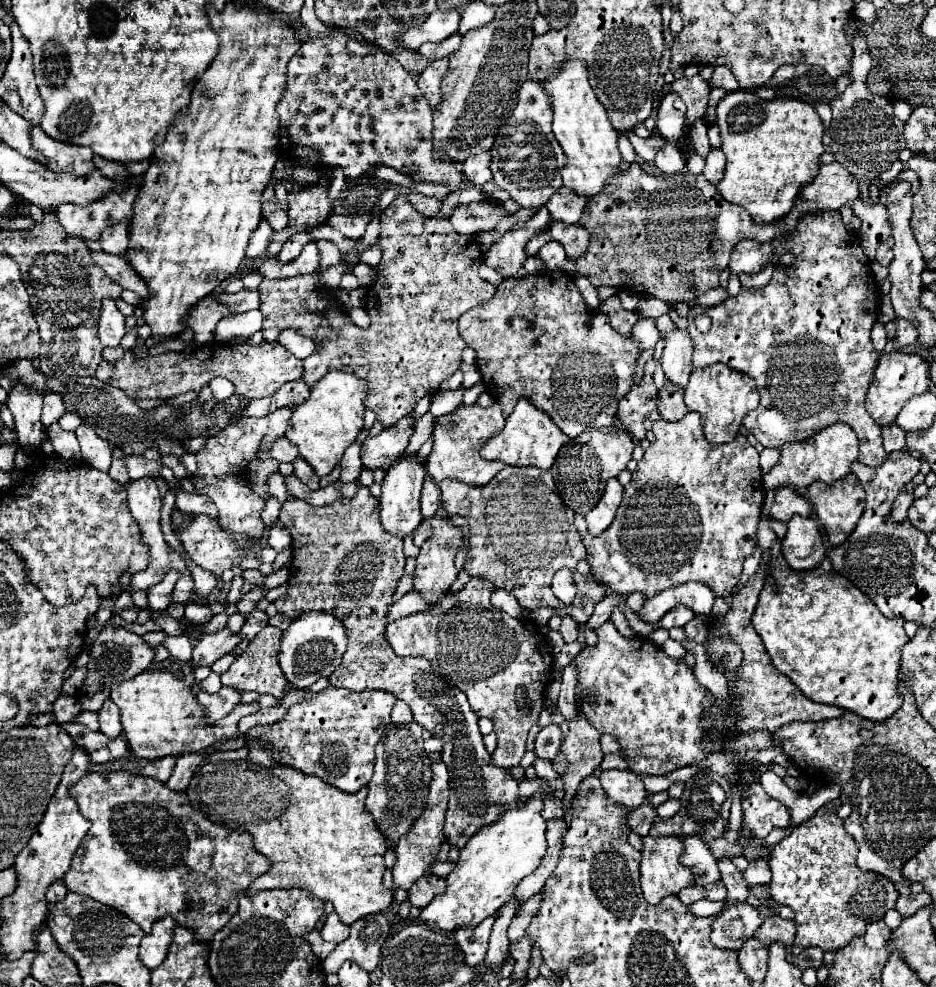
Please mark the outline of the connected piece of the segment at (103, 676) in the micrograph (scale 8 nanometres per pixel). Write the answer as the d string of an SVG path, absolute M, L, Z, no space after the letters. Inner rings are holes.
M104 626L104 630L100 632L100 636L96 638L96 642L90 648L90 662L88 662L88 672L86 672L86 680L80 688L80 704L82 710L92 710L98 712L102 702L108 698L108 688L114 682L120 680L128 680L140 672L144 672L150 664L154 662L154 648L148 646L142 636L120 628L120 626Z

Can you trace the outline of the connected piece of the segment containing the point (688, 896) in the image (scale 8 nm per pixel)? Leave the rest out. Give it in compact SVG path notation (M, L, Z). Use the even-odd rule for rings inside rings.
M696 884L694 886L688 886L688 888L682 888L680 894L678 894L678 898L688 906L688 904L704 898L704 888L702 886L696 886Z

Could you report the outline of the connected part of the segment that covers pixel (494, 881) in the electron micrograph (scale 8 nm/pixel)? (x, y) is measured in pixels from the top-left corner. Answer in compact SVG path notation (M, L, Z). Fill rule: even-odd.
M538 780L542 782L542 790L500 814L494 824L480 828L480 832L468 840L460 850L456 870L446 876L448 888L444 896L436 896L420 912L422 922L434 922L444 932L460 926L476 926L484 918L496 914L500 906L514 896L518 882L532 874L546 852L546 820L542 818L542 806L552 796L546 780Z

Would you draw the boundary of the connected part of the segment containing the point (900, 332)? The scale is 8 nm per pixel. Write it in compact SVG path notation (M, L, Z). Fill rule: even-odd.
M898 318L896 320L896 338L898 338L900 346L914 344L918 340L918 328L912 324L912 320Z

